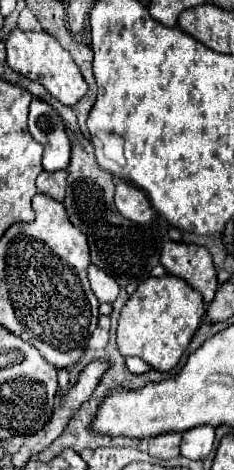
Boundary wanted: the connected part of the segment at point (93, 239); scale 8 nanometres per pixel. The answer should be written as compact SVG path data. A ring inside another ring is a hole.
M31 87L29 91L35 97L39 97L41 101L47 101L63 117L67 135L71 137L71 165L67 167L69 179L67 179L67 197L65 197L63 205L67 209L67 217L71 219L71 223L87 235L89 249L91 249L91 263L95 263L107 275L117 279L117 283L121 287L125 287L137 279L147 279L151 269L155 265L159 265L161 245L163 245L159 231L155 229L155 225L149 225L149 231L147 231L147 225L133 225L131 221L121 217L121 213L115 209L115 203L113 203L115 179L111 173L103 171L97 165L93 145L87 139L83 139L83 145L81 145L79 125L77 125L77 117L73 113L73 109L55 101L43 87Z

